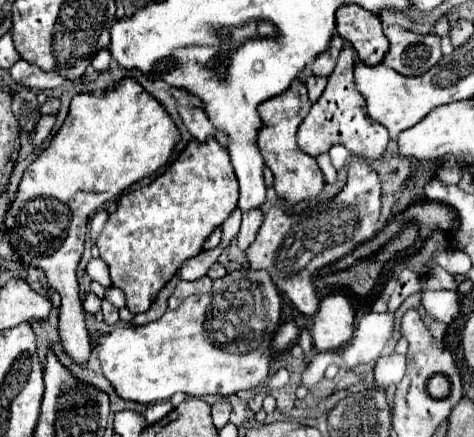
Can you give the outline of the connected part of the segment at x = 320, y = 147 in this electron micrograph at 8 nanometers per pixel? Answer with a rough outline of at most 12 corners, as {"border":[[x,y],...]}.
{"border":[[345,45],[297,131],[317,157],[333,145],[379,159],[389,133],[369,121]]}

